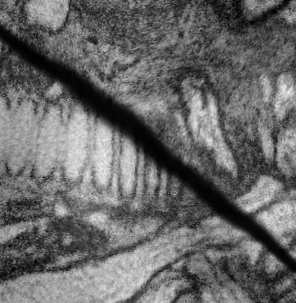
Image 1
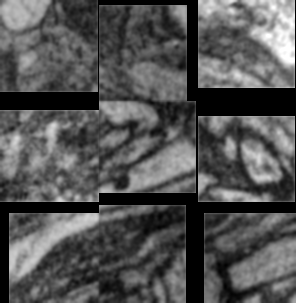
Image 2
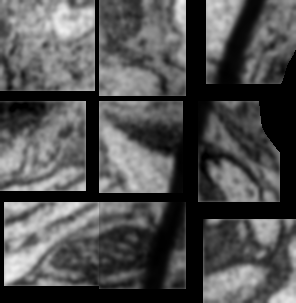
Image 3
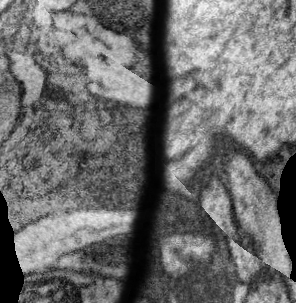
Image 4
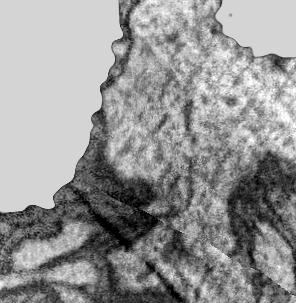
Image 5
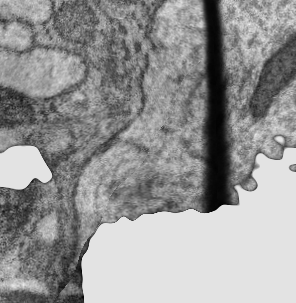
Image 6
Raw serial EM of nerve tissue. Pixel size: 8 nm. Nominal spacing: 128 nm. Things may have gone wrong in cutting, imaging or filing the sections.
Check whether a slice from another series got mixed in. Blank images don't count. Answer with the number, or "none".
none

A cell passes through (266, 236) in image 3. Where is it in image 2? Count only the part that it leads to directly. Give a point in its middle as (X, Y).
(262, 164)

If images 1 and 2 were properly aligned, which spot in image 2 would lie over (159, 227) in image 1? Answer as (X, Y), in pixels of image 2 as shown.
(143, 240)

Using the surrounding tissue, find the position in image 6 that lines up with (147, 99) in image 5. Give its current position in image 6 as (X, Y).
(192, 99)

